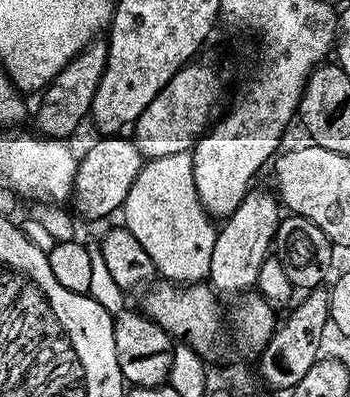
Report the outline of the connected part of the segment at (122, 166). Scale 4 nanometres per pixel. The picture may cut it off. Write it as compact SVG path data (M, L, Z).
M107 135L98 138L84 154L81 153L76 165L75 182L72 185L70 206L76 210L75 215L84 217L85 221L105 217L110 212L121 208L126 194L136 180L144 159L129 137Z

